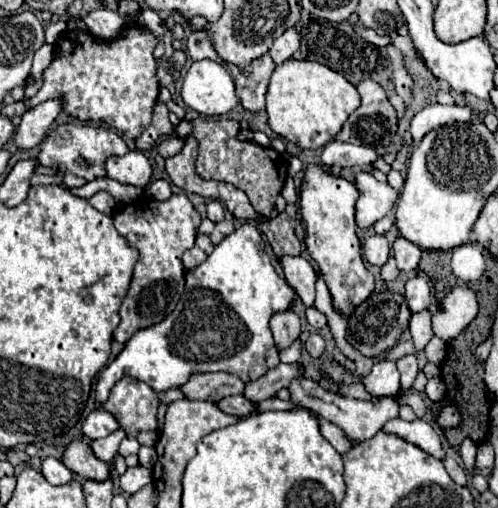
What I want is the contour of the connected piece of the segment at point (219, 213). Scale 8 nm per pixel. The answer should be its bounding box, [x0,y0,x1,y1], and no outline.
[208,200,224,222]

